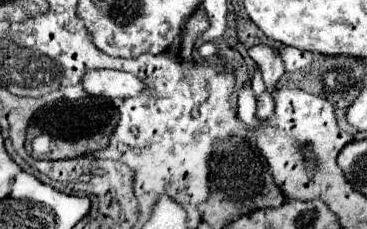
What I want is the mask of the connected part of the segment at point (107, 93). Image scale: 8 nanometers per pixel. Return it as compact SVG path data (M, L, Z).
M87 70L81 86L87 94L103 98L129 98L141 90L139 80L133 74L119 70Z

